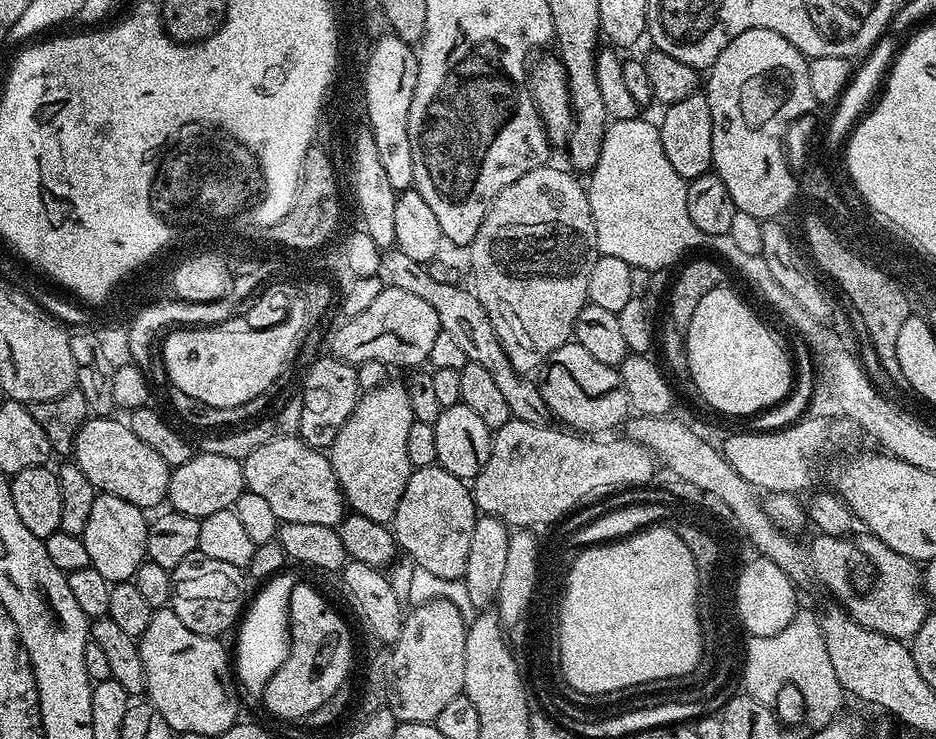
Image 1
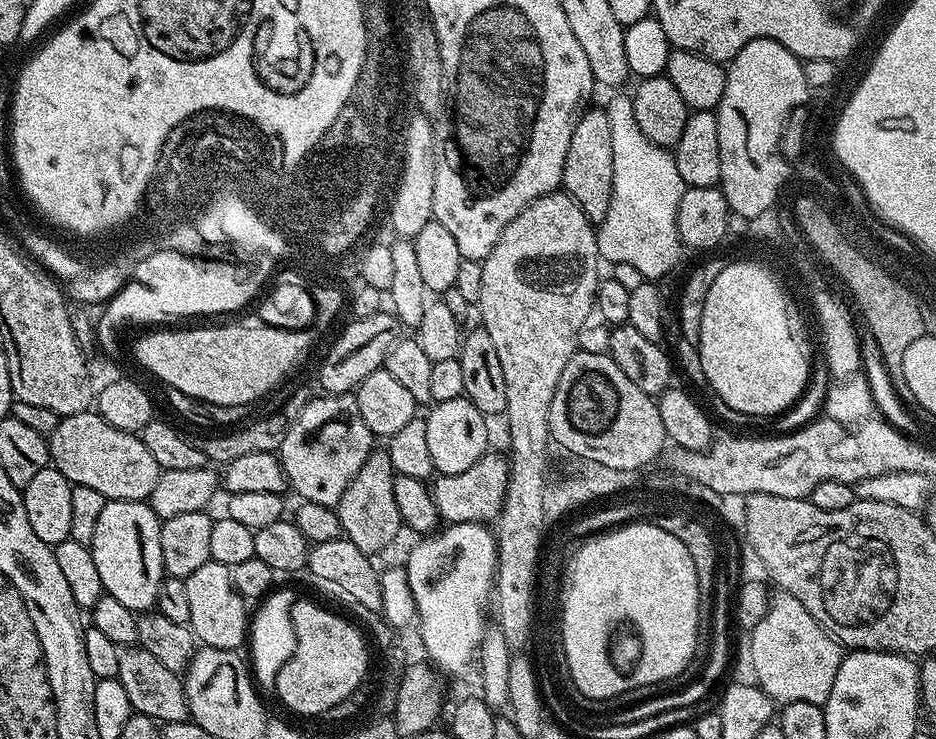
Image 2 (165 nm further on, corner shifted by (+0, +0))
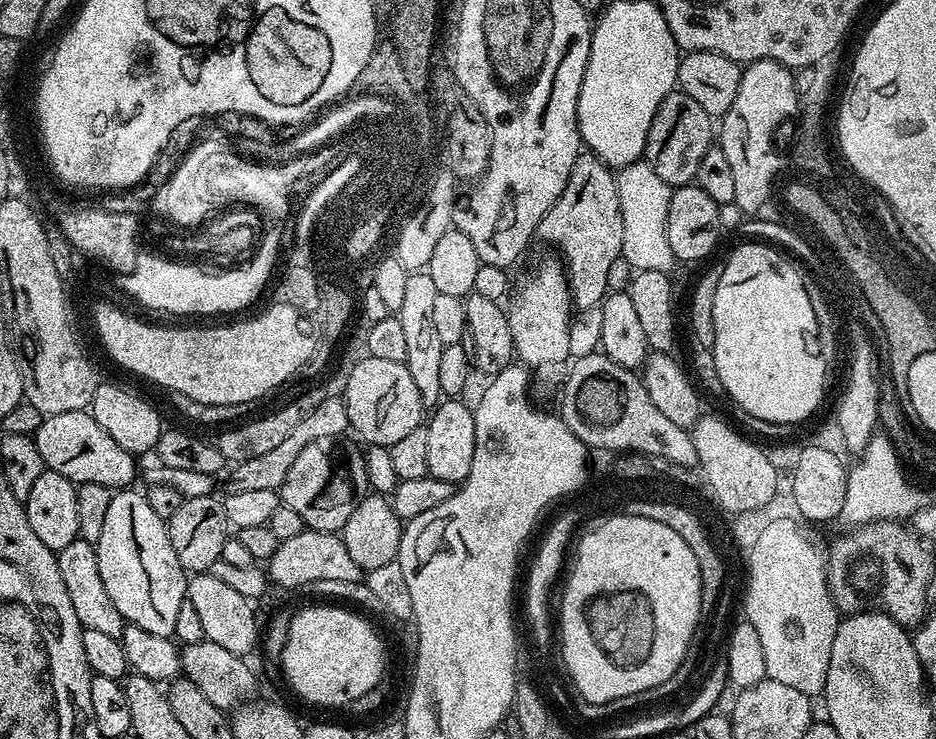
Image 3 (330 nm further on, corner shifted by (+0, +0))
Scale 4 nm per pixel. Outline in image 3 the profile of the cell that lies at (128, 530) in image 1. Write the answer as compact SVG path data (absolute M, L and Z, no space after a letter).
M117 491L106 509L102 534L98 534L95 544L98 570L125 622L142 626L150 634L172 638L176 634L174 622L178 622L178 610L182 610L182 602L188 595L189 573L178 562L174 546L170 546L166 521L154 514L143 491L132 491Z

